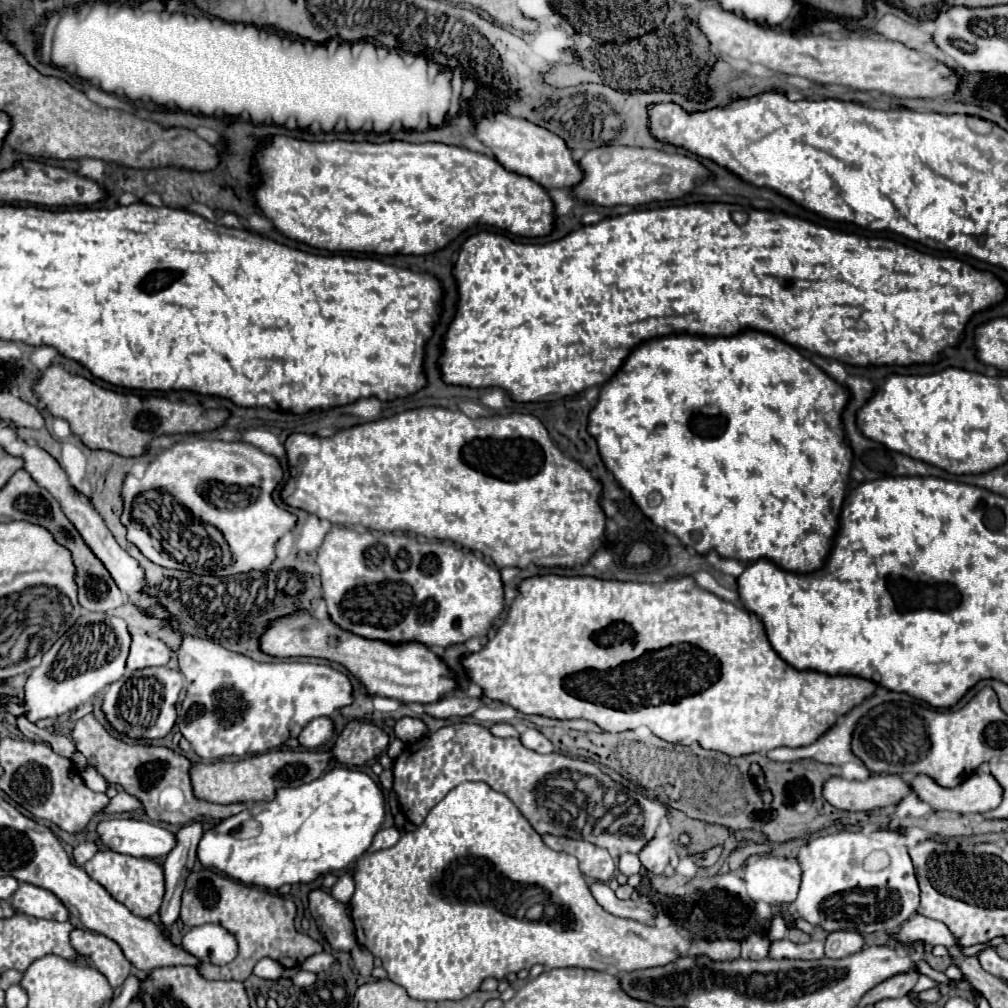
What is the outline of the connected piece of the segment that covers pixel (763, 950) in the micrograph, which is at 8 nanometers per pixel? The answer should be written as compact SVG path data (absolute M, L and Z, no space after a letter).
M751 934L749 938L745 938L741 942L741 956L749 958L749 960L763 960L769 954L769 938L767 936L759 936L759 934Z

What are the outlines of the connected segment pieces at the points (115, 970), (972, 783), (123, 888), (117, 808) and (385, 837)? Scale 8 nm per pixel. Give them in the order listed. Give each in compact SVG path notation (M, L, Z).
M75 928L69 936L69 944L79 954L91 960L91 964L109 980L111 988L121 988L123 980L131 974L129 960L123 956L121 948L107 936Z
M973 772L961 784L957 784L955 788L943 788L943 786L935 784L929 776L919 774L919 776L911 778L909 786L911 786L913 794L919 800L923 800L925 804L929 804L935 812L947 810L947 812L957 812L957 814L971 814L971 812L985 814L985 812L999 806L999 800L1001 800L1001 794L1003 794L1003 792L999 792L999 784L995 784L995 778L989 772Z
M99 850L85 866L85 872L99 882L117 902L129 908L135 916L149 918L159 912L159 904L163 900L163 870L149 858L135 858L127 854L119 854L113 850Z
M117 788L117 794L107 802L107 806L99 814L121 814L121 812L137 810L137 808L141 808L139 800L135 800L133 796L127 796L123 788Z
M383 828L377 832L375 840L373 840L373 846L367 850L367 852L377 852L377 850L383 850L383 848L391 848L399 842L401 838L401 832L397 828Z

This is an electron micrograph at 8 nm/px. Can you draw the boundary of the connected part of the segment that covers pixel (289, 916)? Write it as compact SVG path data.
M201 868L189 874L183 890L181 904L181 920L185 926L201 926L201 924L221 924L227 932L231 932L239 944L239 954L235 962L221 968L221 978L209 980L239 980L243 982L251 976L251 970L257 960L273 958L283 968L295 968L309 956L323 952L323 946L313 938L299 934L295 930L295 904L287 898L275 896L261 888L243 886L215 870Z

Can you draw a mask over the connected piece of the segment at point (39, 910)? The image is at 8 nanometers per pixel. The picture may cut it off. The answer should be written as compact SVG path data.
M21 884L11 896L11 906L17 912L33 918L69 920L69 912L63 908L63 904L59 904L57 896L33 884Z

